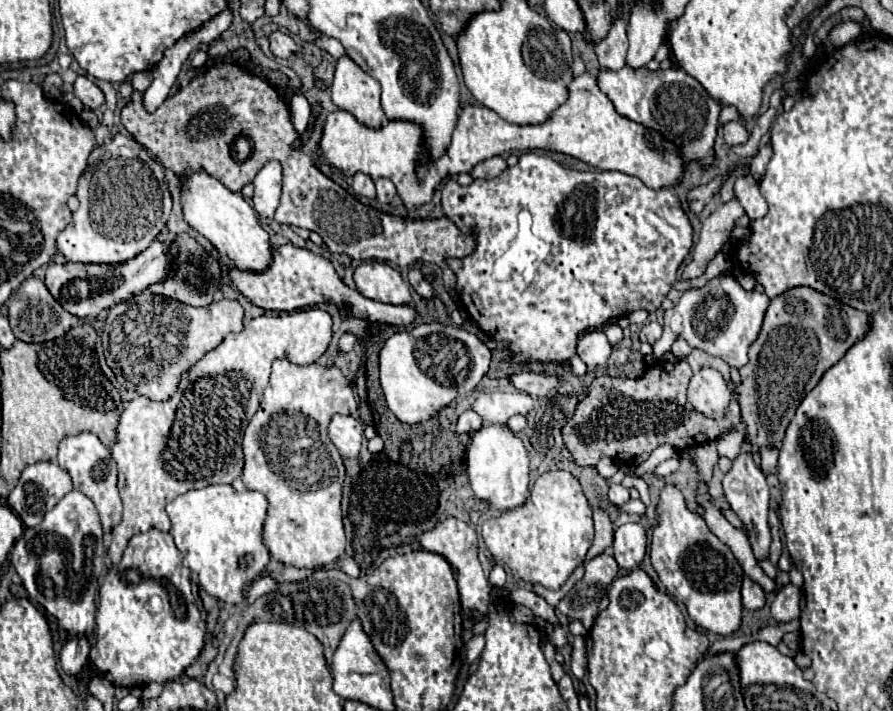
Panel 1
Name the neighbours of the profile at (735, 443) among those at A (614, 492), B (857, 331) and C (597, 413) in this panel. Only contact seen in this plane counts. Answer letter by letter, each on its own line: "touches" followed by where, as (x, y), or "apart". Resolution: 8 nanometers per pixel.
A: apart
B: touches (743, 429)
C: touches (729, 431)

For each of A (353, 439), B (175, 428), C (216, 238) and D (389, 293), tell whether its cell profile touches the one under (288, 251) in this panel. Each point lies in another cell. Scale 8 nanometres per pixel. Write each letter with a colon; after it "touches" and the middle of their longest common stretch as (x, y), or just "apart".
A: apart
B: touches (303, 308)
C: touches (255, 271)
D: touches (379, 301)

